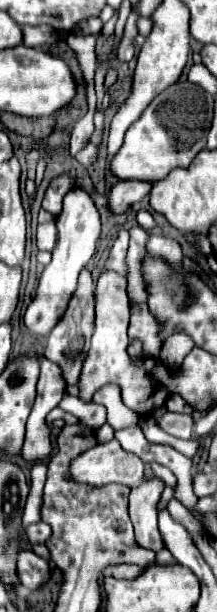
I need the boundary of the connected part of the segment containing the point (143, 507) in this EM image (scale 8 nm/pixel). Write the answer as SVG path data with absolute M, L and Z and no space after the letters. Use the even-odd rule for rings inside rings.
M153 479L133 487L129 495L129 515L135 527L137 543L153 551L161 551L165 547L157 529L157 503L163 489L165 483L161 479Z

